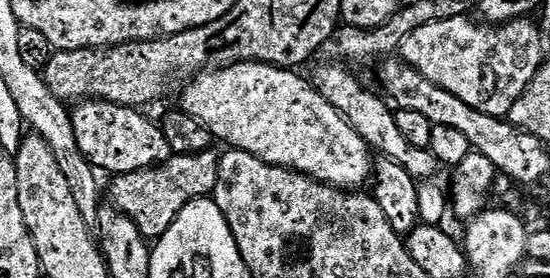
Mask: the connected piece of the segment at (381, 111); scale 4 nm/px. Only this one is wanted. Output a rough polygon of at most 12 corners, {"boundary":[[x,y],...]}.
{"boundary":[[341,63],[314,87],[375,153],[419,182],[439,160],[402,137],[391,105]]}

